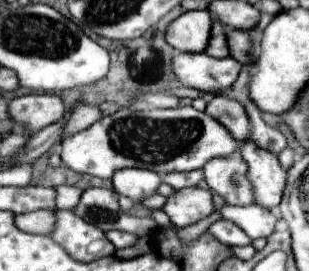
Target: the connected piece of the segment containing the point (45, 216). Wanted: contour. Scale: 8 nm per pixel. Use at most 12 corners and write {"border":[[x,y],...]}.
{"border":[[48,209],[16,215],[26,233],[50,235],[56,213]]}

